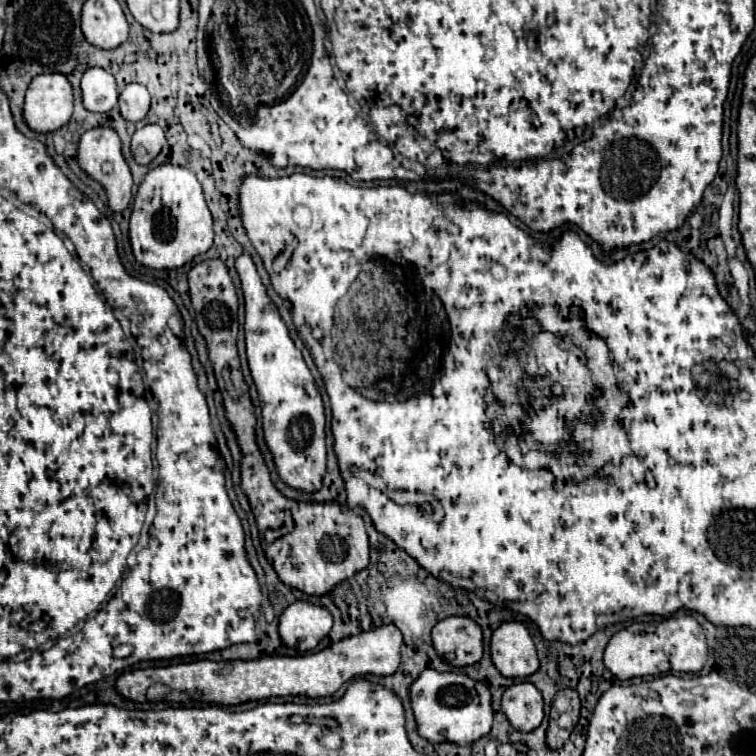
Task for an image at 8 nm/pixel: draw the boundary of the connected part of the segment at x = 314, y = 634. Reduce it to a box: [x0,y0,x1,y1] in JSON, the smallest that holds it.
[279,600,333,652]

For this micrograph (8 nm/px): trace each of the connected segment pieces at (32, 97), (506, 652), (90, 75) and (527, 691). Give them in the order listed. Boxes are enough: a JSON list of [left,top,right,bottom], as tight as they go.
[[23,74,73,134],[491,622,537,678],[81,68,117,112],[501,682,543,732]]

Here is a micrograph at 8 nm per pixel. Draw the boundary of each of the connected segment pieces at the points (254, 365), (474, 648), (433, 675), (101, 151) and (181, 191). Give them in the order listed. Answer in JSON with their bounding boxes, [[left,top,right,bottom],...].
[[235,252,327,492],[433,616,483,666],[409,670,491,746],[77,128,133,212],[129,164,213,270]]

